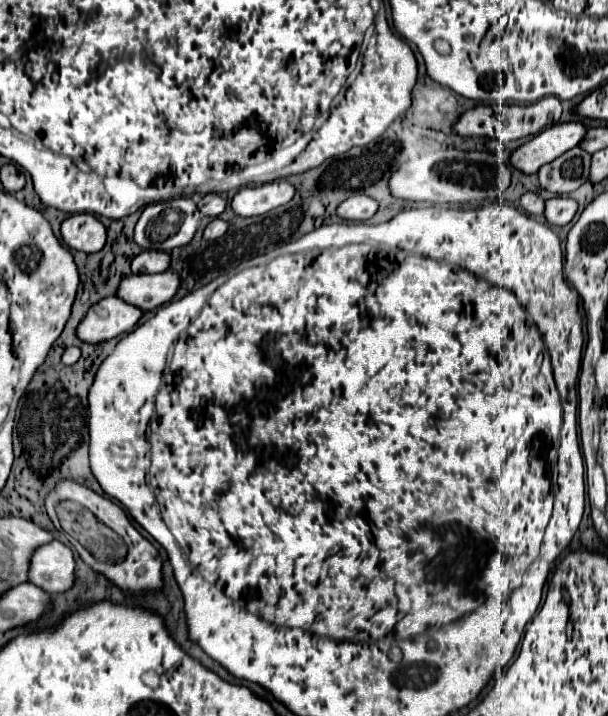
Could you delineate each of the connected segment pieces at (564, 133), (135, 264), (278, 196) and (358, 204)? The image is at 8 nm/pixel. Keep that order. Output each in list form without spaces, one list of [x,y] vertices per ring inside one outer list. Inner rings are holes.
[[[560,122],[556,126],[550,126],[512,154],[512,166],[522,170],[524,174],[536,174],[540,166],[578,146],[584,140],[586,132],[588,128],[582,122]]]
[[[144,250],[132,260],[132,274],[164,272],[170,266],[170,254],[162,250]]]
[[[274,180],[262,186],[240,188],[232,200],[232,210],[238,216],[260,216],[286,202],[296,194],[296,188],[286,180]]]
[[[352,196],[338,206],[338,216],[352,222],[370,220],[378,210],[378,202],[370,196]]]

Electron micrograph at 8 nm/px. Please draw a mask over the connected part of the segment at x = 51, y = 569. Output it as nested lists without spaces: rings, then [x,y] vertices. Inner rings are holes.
[[[54,540],[32,556],[30,582],[48,594],[62,594],[74,586],[76,562],[70,546]]]

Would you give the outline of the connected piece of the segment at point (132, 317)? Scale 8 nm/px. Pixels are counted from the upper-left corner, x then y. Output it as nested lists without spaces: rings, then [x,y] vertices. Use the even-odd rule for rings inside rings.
[[[118,296],[104,298],[88,310],[88,316],[80,322],[80,340],[88,342],[104,342],[126,334],[136,328],[142,318],[142,310],[124,302]]]

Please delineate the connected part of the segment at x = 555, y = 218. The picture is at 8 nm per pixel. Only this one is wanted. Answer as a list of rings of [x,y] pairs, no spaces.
[[[558,196],[558,198],[552,198],[546,202],[544,218],[554,226],[564,226],[564,224],[572,222],[576,212],[578,212],[578,202],[574,198]]]

